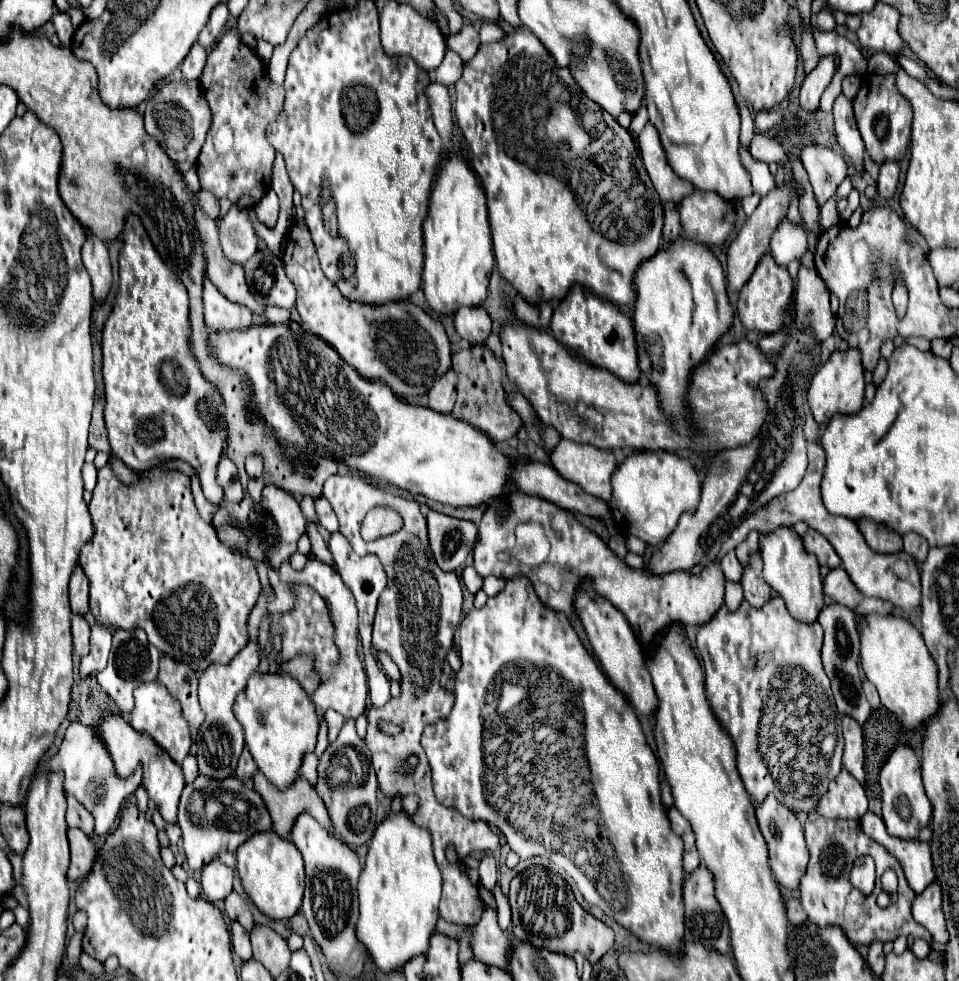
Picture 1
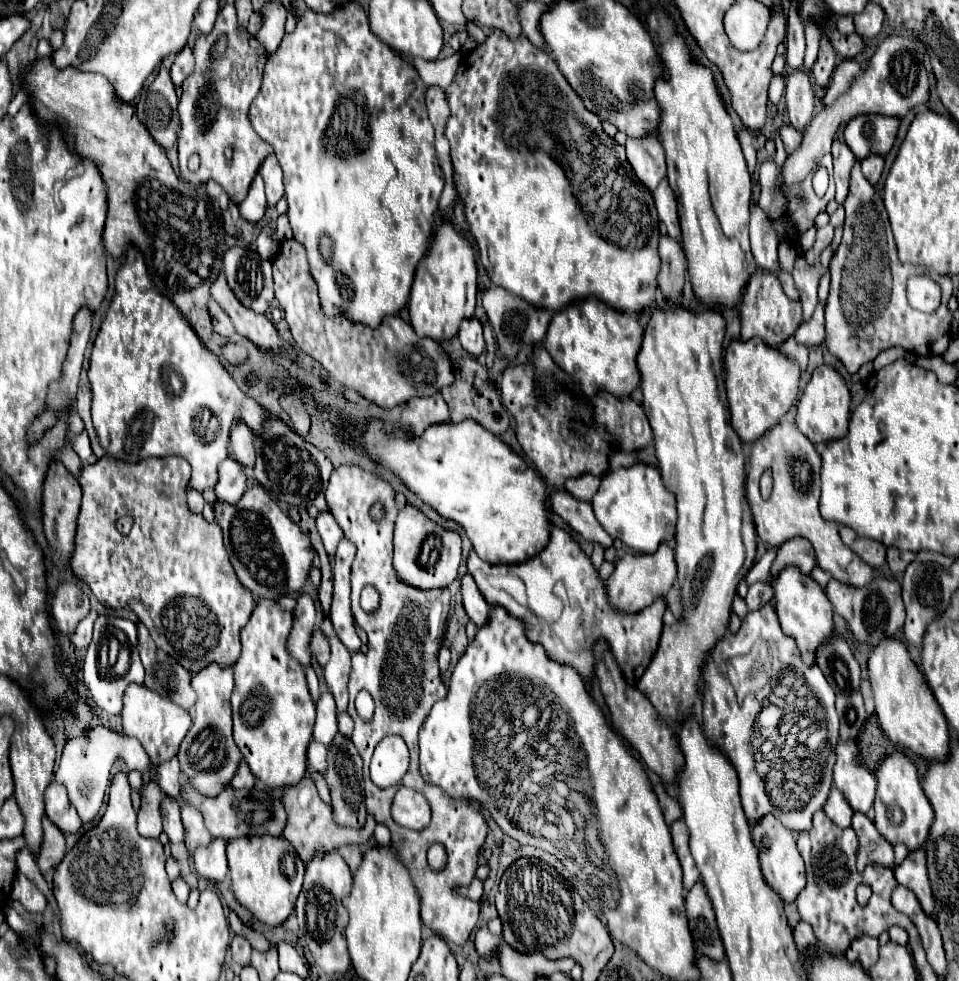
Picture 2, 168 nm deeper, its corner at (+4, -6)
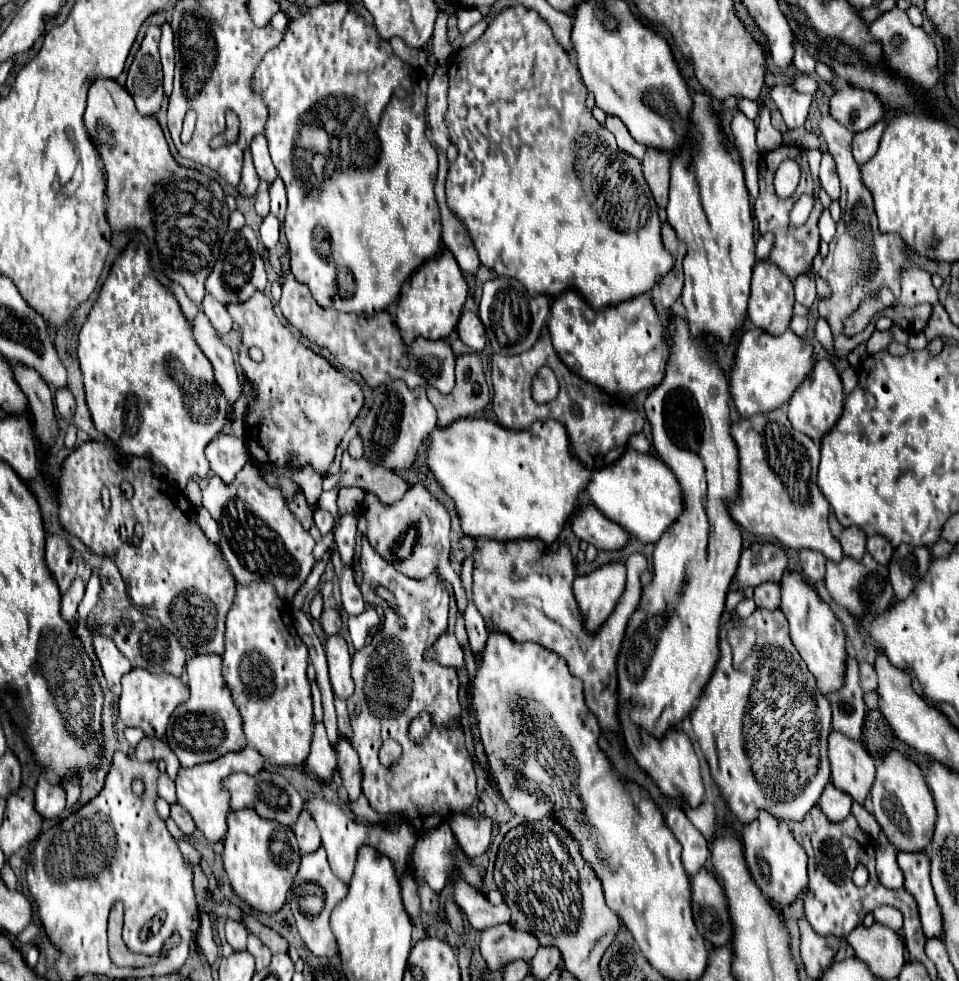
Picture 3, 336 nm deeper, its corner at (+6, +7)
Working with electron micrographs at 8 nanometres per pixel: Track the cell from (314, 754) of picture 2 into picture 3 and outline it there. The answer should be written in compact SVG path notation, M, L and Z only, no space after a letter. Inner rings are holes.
M322 723L314 725L310 754L306 759L306 765L326 783L334 777L336 753L326 737L326 729Z

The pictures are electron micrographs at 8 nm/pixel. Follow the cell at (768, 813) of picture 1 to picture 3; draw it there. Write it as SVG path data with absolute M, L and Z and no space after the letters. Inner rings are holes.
M762 811L758 819L754 819L750 825L744 825L742 835L744 845L744 857L750 869L750 875L754 877L756 885L762 889L764 897L774 907L792 905L800 893L808 889L808 875L806 875L806 851L796 839L792 837L790 825L782 819L776 819L774 815Z

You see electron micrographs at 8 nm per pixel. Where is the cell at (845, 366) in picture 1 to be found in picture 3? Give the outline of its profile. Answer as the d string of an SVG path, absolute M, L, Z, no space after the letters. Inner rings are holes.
M822 359L814 365L812 373L806 377L806 381L794 391L792 399L788 401L788 421L790 425L808 435L812 441L820 441L840 419L844 409L844 391L842 391L842 379L834 365L828 359Z

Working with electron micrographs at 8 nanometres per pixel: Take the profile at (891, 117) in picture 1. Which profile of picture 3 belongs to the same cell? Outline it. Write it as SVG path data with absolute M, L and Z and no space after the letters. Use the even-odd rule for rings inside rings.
M838 85L834 89L830 97L830 115L852 133L868 129L874 121L884 117L874 93L866 93L850 85Z

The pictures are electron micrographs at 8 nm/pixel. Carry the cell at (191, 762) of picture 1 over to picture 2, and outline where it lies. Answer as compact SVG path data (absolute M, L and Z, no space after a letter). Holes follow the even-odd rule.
M172 758L172 762L164 762L164 766L160 766L156 770L156 782L160 786L160 790L172 798L178 798L180 794L180 764L178 758Z

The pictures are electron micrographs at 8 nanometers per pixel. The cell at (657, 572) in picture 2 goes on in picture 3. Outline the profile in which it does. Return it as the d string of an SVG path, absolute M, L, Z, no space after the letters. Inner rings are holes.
M610 563L592 571L590 575L574 579L572 593L580 615L584 617L584 627L588 633L596 633L614 611L624 591L624 583L624 563Z

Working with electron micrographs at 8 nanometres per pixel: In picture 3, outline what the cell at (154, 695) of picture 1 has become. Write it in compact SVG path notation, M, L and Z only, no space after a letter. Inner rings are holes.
M132 669L122 677L120 717L128 727L140 727L148 737L164 737L170 713L188 699L188 685L168 673L150 673L146 669Z

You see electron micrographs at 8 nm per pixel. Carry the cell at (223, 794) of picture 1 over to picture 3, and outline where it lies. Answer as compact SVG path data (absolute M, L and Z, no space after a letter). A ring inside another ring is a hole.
M262 771L258 775L246 775L246 773L236 773L236 775L230 775L226 781L224 781L226 789L230 791L232 795L232 801L230 801L230 809L242 809L242 807L250 807L250 809L256 809L260 807L260 815L266 817L266 819L274 819L282 825L294 825L298 821L298 815L302 813L304 809L304 799L302 795L296 791L296 787L292 787L282 775L278 773L270 773L270 771Z

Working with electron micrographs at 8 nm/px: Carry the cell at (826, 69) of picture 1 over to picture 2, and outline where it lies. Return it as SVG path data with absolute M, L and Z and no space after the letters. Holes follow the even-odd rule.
M794 70L786 80L786 110L790 124L796 126L796 130L806 130L818 112L816 106L818 96L812 78L802 70Z

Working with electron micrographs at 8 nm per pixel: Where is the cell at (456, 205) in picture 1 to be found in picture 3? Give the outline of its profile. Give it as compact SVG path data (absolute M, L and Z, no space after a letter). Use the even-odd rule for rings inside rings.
M440 253L438 259L428 261L420 271L414 273L414 277L408 279L408 283L402 285L402 293L396 307L396 327L400 331L400 337L404 345L408 347L416 337L426 339L446 339L462 313L462 305L468 297L466 281L462 281L462 271L458 269L458 263L450 253Z

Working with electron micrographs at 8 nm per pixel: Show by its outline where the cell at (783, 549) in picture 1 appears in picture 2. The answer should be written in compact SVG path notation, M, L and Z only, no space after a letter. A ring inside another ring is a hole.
M786 566L772 580L772 588L774 588L774 606L776 606L776 612L778 612L782 630L798 642L800 650L804 652L804 660L812 664L814 658L816 658L818 646L822 642L826 642L834 632L832 604L828 602L824 590L812 580L812 576L802 574L800 568L796 568L796 566Z

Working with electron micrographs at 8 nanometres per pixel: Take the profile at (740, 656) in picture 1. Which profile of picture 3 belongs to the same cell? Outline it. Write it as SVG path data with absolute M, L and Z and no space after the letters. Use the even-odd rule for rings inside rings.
M756 609L752 617L734 617L720 627L720 659L704 687L692 713L692 727L698 745L710 765L710 775L718 785L720 797L740 823L750 823L764 809L784 821L802 821L818 803L830 781L828 763L828 727L832 711L828 699L818 691L812 673L794 649L788 635L788 621L782 611ZM752 687L752 715L746 715Z

